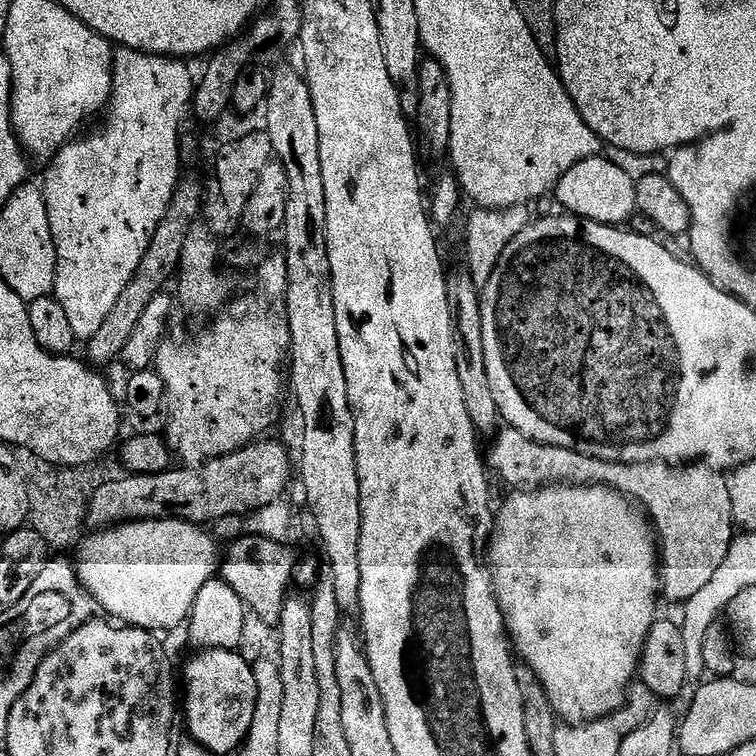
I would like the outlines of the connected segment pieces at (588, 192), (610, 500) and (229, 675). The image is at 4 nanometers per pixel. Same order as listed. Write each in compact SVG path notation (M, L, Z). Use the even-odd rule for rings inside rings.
M603 155L591 156L578 162L555 186L554 197L565 213L587 220L597 220L599 224L623 225L624 219L636 207L636 185L633 177L628 177L612 160L603 160Z
M561 483L558 490L564 496L576 496L576 513L562 513L560 525L557 528L556 516L552 513L551 491L553 489L551 487L533 487L531 490L516 490L511 493L513 496L495 513L490 543L486 548L486 563L492 574L492 585L496 588L496 601L500 603L505 629L519 659L532 667L534 674L541 680L557 717L564 719L565 716L568 719L565 721L568 722L587 722L600 720L620 709L626 699L625 693L629 691L630 685L637 675L644 643L658 616L656 596L658 598L661 595L658 539L645 509L637 506L631 499L612 487L605 484Z
M205 648L182 672L182 712L188 715L191 739L210 753L232 752L241 747L254 720L258 698L253 665L244 661L239 651Z

